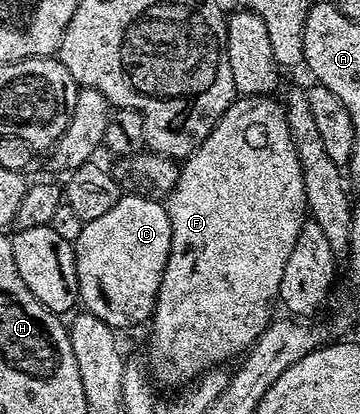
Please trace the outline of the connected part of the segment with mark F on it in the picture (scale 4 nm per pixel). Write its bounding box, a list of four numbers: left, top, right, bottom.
[148,95,307,387]

